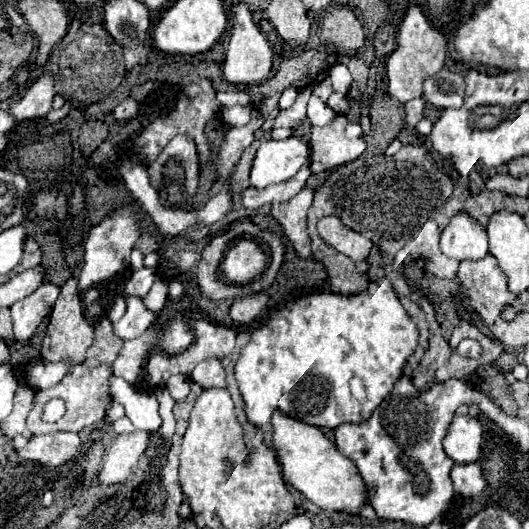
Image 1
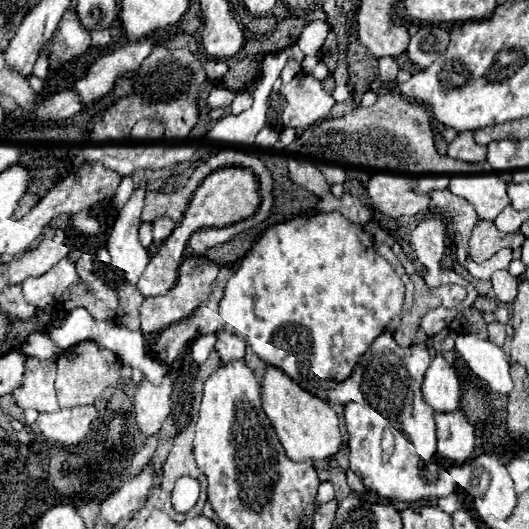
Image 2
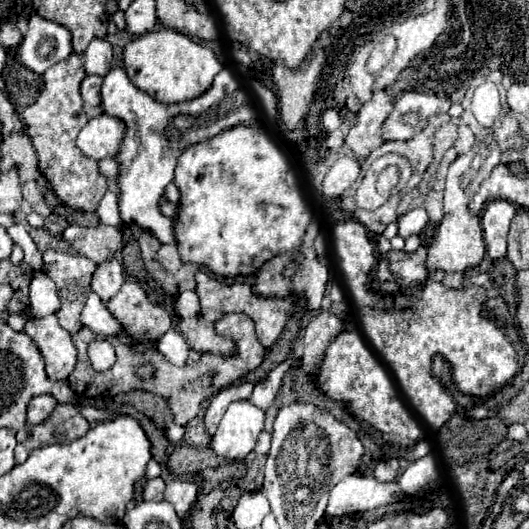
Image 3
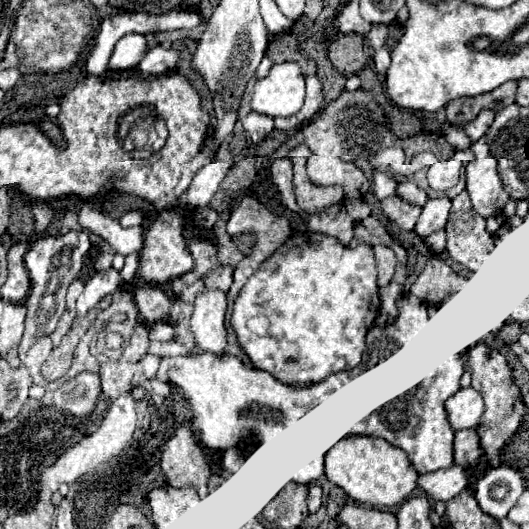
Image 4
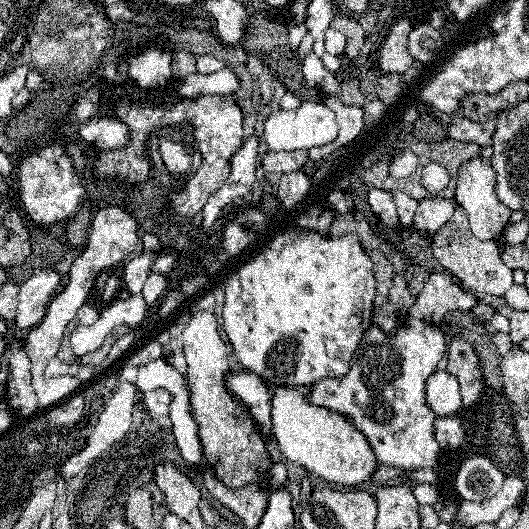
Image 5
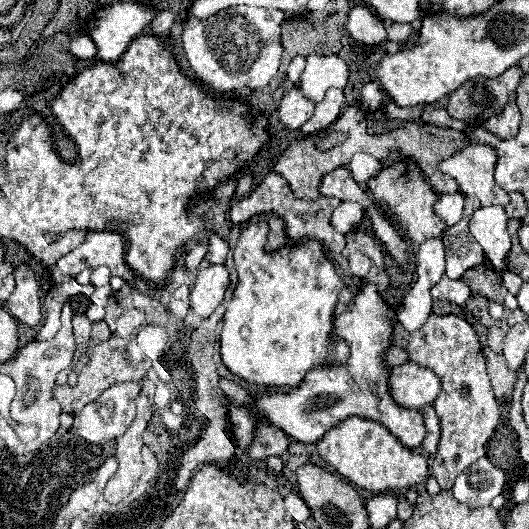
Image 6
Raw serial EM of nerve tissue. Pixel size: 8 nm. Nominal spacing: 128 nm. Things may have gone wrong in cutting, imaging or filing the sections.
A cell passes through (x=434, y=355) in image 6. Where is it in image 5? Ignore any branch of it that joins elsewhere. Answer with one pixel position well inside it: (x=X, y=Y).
(x=463, y=362)

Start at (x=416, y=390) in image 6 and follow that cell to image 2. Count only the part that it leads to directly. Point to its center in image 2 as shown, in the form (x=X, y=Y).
(x=442, y=391)

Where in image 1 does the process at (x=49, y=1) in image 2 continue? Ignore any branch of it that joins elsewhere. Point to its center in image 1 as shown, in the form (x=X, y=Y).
(x=38, y=101)

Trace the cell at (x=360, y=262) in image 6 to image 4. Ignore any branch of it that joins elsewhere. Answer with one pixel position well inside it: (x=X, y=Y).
(x=385, y=260)

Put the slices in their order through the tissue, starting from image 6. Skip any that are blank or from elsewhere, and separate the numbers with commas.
6, 3, 4, 5, 1, 2

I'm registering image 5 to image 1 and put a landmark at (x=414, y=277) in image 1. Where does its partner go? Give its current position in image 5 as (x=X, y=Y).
(x=383, y=231)

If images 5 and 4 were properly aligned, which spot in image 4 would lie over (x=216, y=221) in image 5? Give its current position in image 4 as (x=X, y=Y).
(x=204, y=191)

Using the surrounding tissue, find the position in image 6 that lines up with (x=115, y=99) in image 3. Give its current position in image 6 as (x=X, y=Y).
(x=413, y=424)

